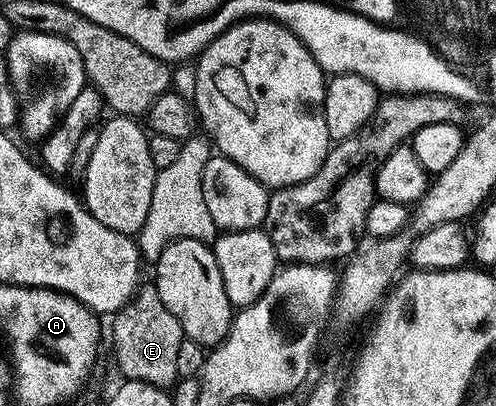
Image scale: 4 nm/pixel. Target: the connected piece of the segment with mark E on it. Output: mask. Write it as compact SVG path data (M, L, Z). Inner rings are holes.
M147 282L135 297L132 295L114 313L113 319L111 336L115 339L115 360L124 372L122 375L129 380L143 380L158 388L170 389L177 380L177 350L185 337L177 318L161 302L154 283Z

